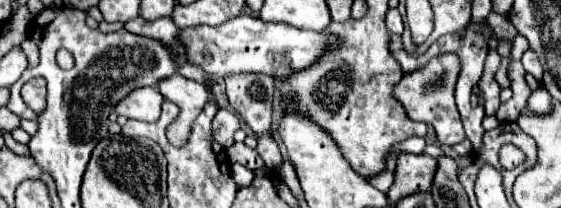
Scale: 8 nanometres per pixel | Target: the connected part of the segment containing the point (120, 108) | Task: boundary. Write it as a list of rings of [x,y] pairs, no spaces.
[[[145,86],[145,88],[135,88],[133,92],[129,92],[129,96],[125,96],[121,104],[117,104],[115,112],[127,118],[155,122],[161,114],[161,104],[163,104],[161,92],[157,88]]]

